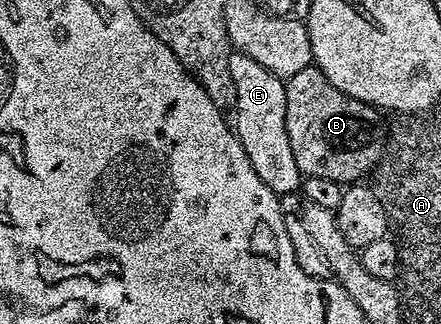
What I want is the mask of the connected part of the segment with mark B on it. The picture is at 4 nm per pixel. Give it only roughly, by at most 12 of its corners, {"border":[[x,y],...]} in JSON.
{"border":[[313,63],[285,78],[303,178],[358,183],[388,144],[383,114]]}

